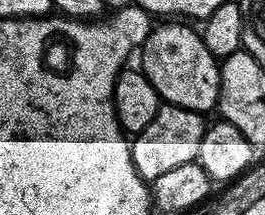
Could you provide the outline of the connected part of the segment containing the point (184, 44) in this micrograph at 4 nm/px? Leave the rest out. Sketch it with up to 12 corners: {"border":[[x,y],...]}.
{"border":[[150,28],[139,68],[162,102],[218,108],[221,66],[200,32]]}

